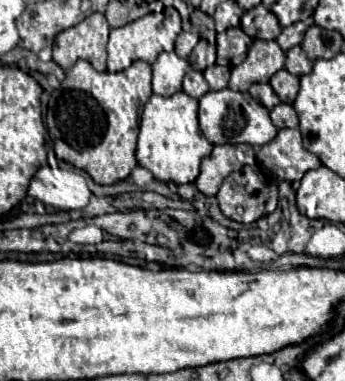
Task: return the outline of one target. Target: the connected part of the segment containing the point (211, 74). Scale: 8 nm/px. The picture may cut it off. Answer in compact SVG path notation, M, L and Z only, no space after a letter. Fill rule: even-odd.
M212 65L204 71L204 77L210 85L210 89L214 91L220 91L220 89L226 89L228 87L228 81L230 81L230 69L228 67L220 67L220 65Z

